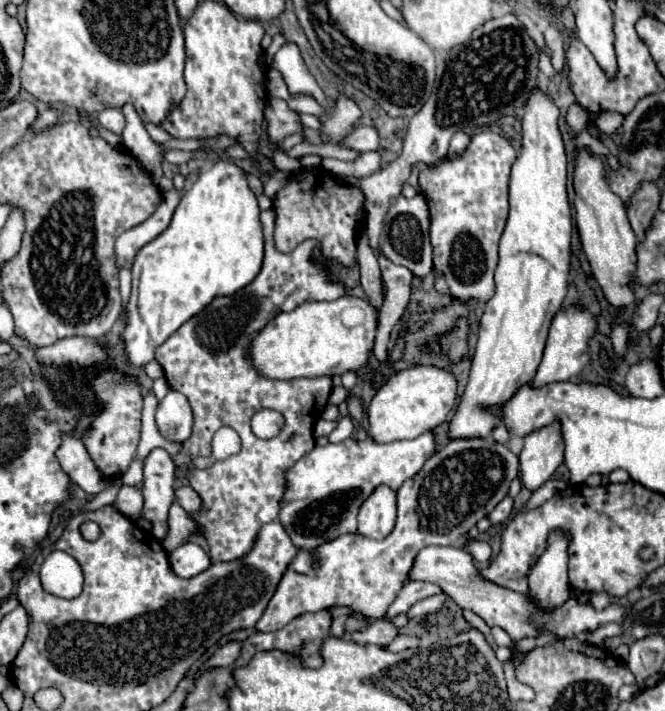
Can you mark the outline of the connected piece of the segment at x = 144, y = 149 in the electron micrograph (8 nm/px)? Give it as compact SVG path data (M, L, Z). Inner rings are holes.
M124 106L122 112L126 116L126 128L122 132L122 140L126 148L136 156L140 166L144 166L144 170L148 170L148 174L152 174L152 180L158 184L162 176L164 148L150 138L140 116L136 114L136 110L132 110L132 106Z

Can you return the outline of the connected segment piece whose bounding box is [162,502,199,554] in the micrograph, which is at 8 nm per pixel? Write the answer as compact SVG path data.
M174 502L170 506L170 514L168 514L168 534L166 534L162 544L170 554L170 552L182 545L185 539L190 538L192 535L198 535L198 530L198 526L186 514L186 510L180 504Z

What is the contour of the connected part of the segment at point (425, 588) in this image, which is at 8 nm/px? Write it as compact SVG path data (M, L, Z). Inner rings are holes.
M408 580L406 586L400 590L400 594L396 596L396 600L390 604L388 608L388 618L394 618L402 612L408 612L416 602L428 598L428 596L434 596L442 592L440 586L432 584L432 582L418 582L418 580Z

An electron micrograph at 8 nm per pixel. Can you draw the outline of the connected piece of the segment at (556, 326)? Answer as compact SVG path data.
M572 304L568 308L562 308L552 324L550 324L550 332L548 332L548 340L546 340L546 348L544 348L544 356L542 362L538 366L538 372L532 380L534 386L546 386L550 382L560 382L560 380L568 380L576 374L580 374L584 370L584 366L590 362L588 356L588 340L596 334L596 318L590 314L588 308L580 306L580 304Z

